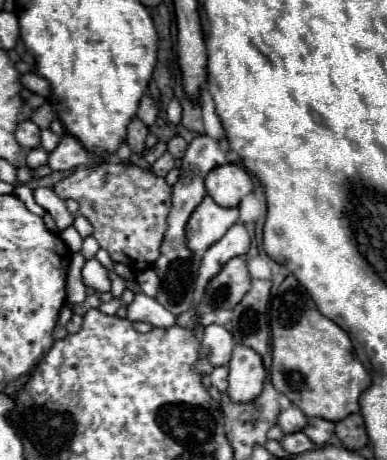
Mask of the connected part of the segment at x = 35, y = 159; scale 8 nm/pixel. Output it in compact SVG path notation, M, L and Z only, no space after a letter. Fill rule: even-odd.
M42 147L30 149L30 151L28 151L28 157L26 157L26 163L28 163L30 169L40 167L40 165L46 165L46 151L44 151Z

